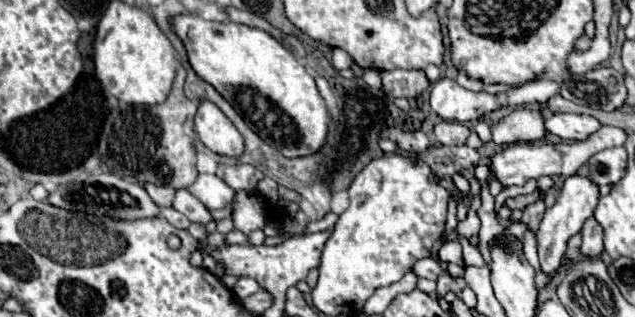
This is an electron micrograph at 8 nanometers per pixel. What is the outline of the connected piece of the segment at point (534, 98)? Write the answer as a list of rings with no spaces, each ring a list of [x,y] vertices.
[[[556,80],[528,82],[528,84],[520,86],[518,90],[512,90],[512,108],[540,104],[558,92],[560,92],[560,82],[556,82]]]

